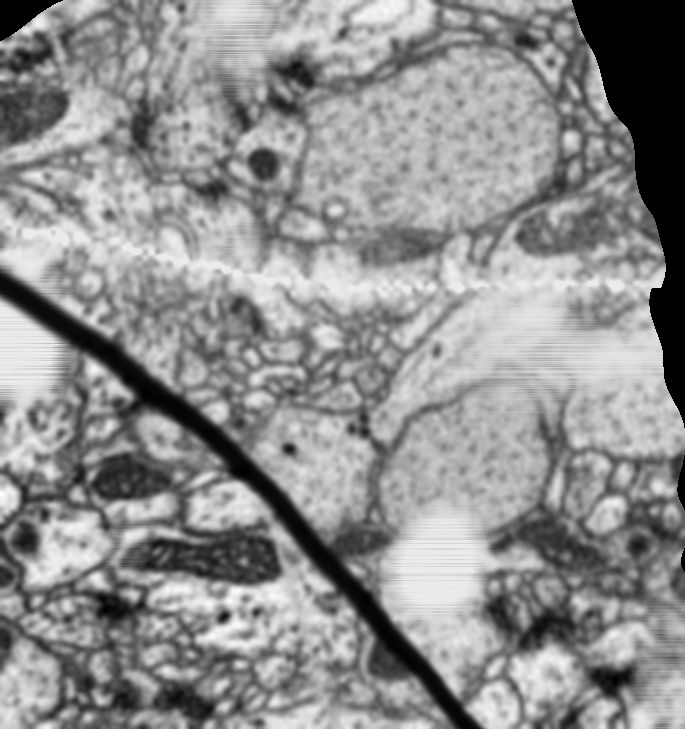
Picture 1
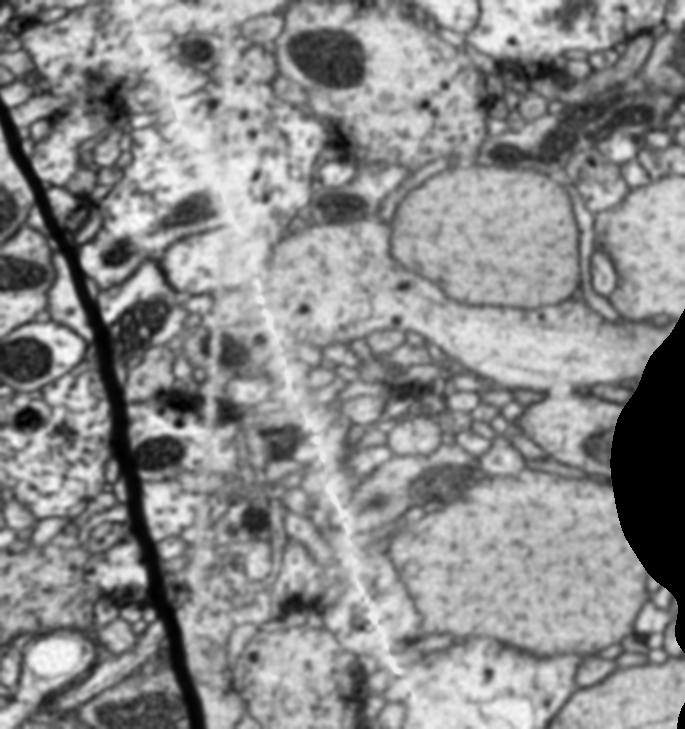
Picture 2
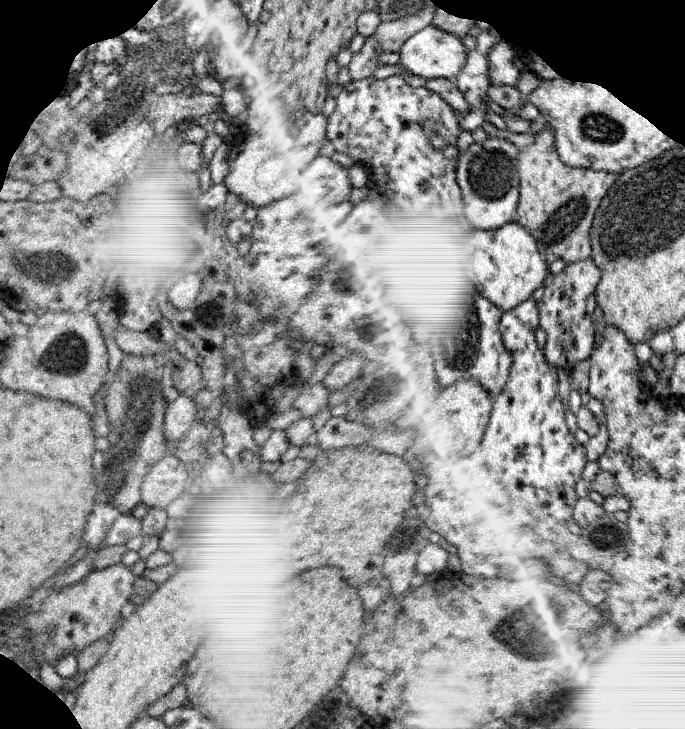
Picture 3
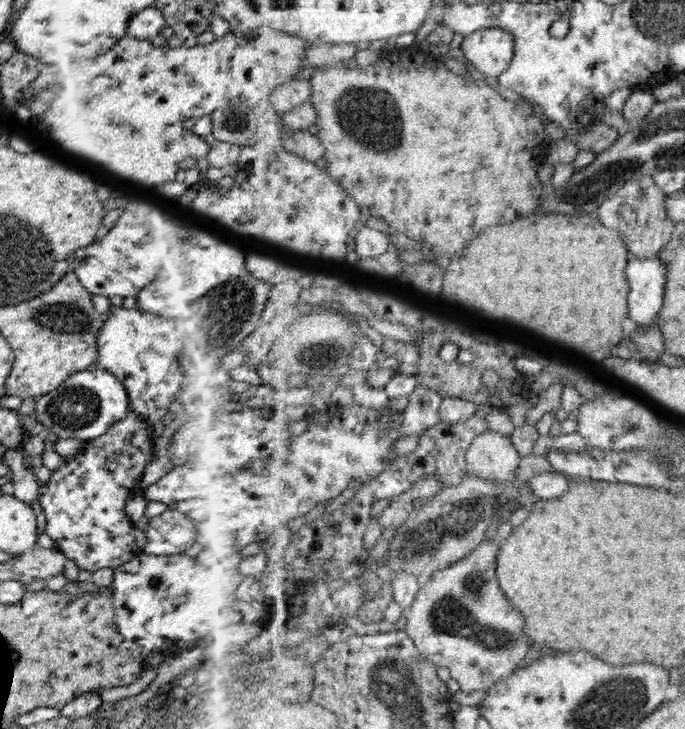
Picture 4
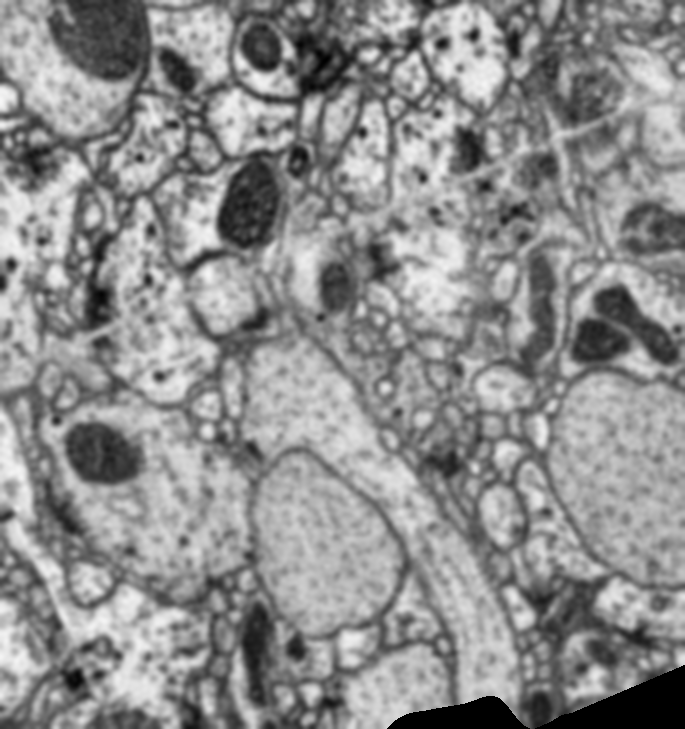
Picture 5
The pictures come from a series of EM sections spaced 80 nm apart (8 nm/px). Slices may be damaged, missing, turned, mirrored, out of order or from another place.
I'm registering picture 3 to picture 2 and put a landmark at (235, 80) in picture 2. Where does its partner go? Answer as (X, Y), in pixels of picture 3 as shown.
(562, 543)

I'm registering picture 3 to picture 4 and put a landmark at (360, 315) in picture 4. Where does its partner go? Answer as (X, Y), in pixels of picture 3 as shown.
(362, 450)

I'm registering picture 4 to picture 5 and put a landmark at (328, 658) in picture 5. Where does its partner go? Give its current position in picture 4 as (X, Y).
(653, 243)

